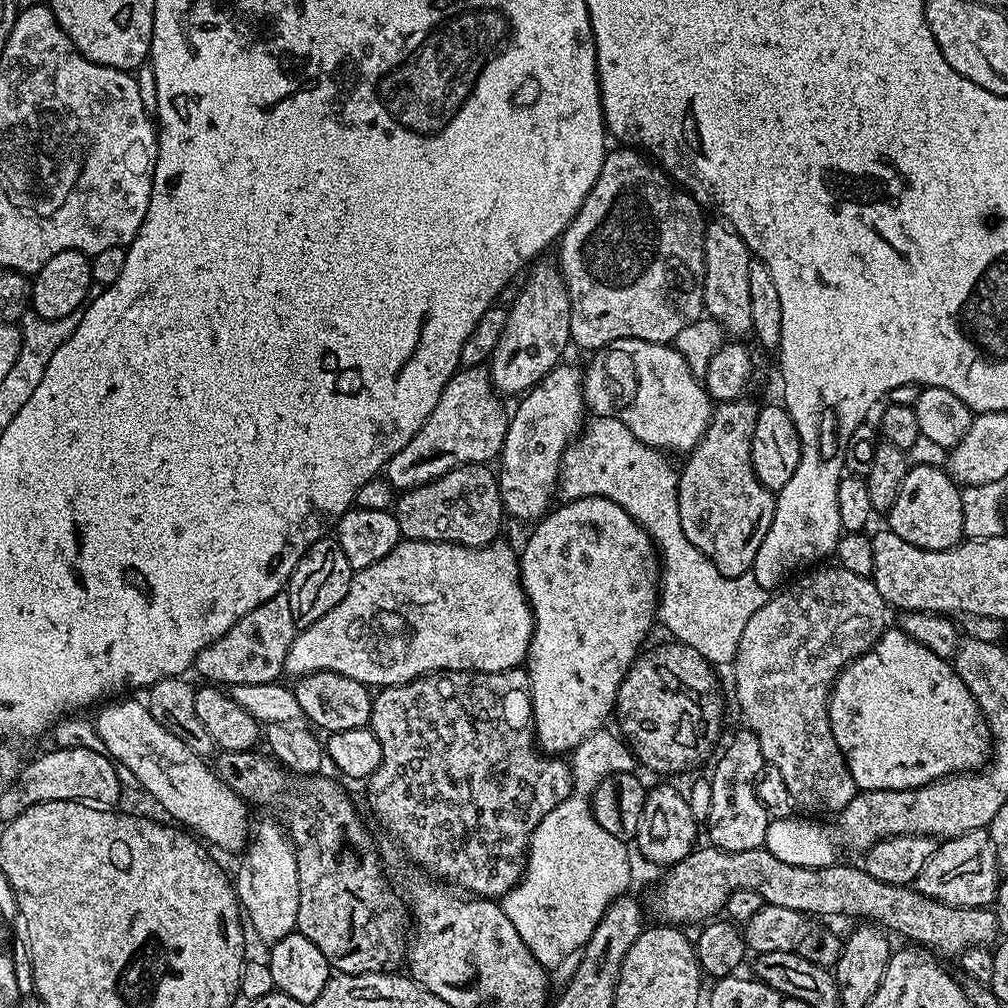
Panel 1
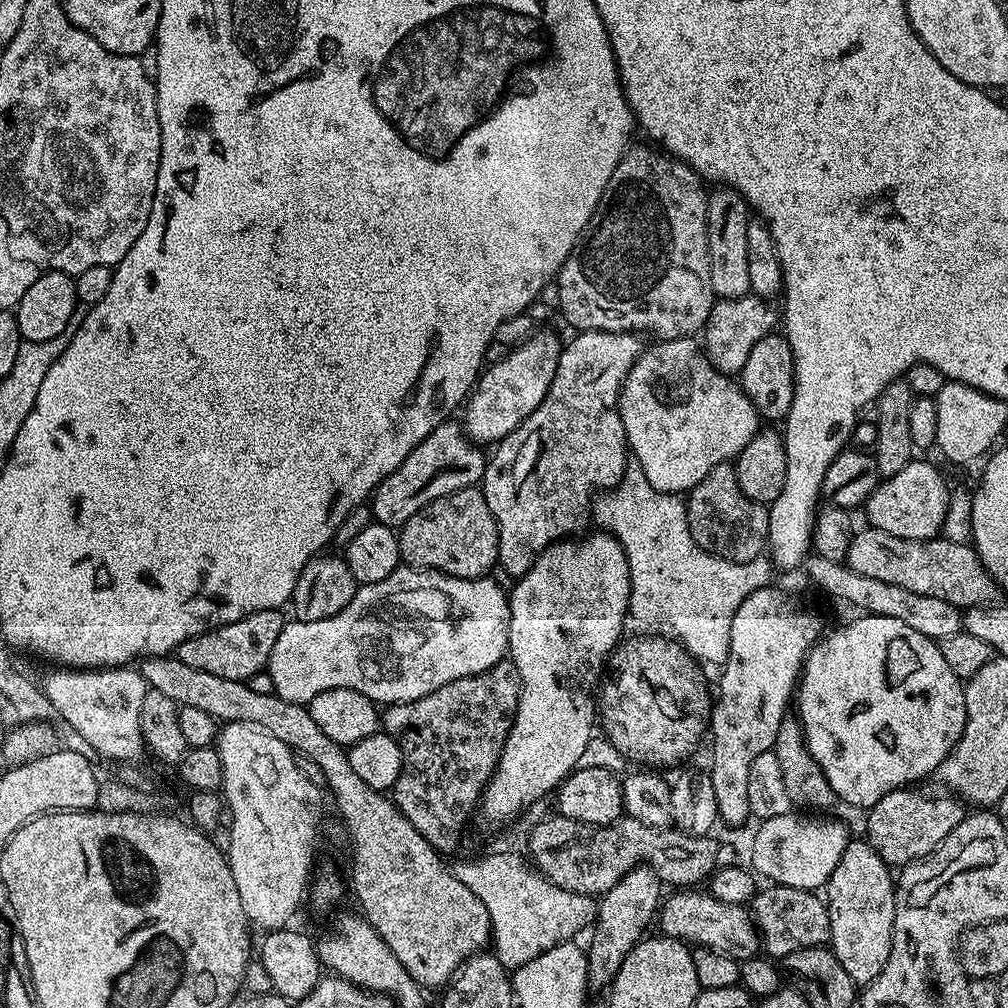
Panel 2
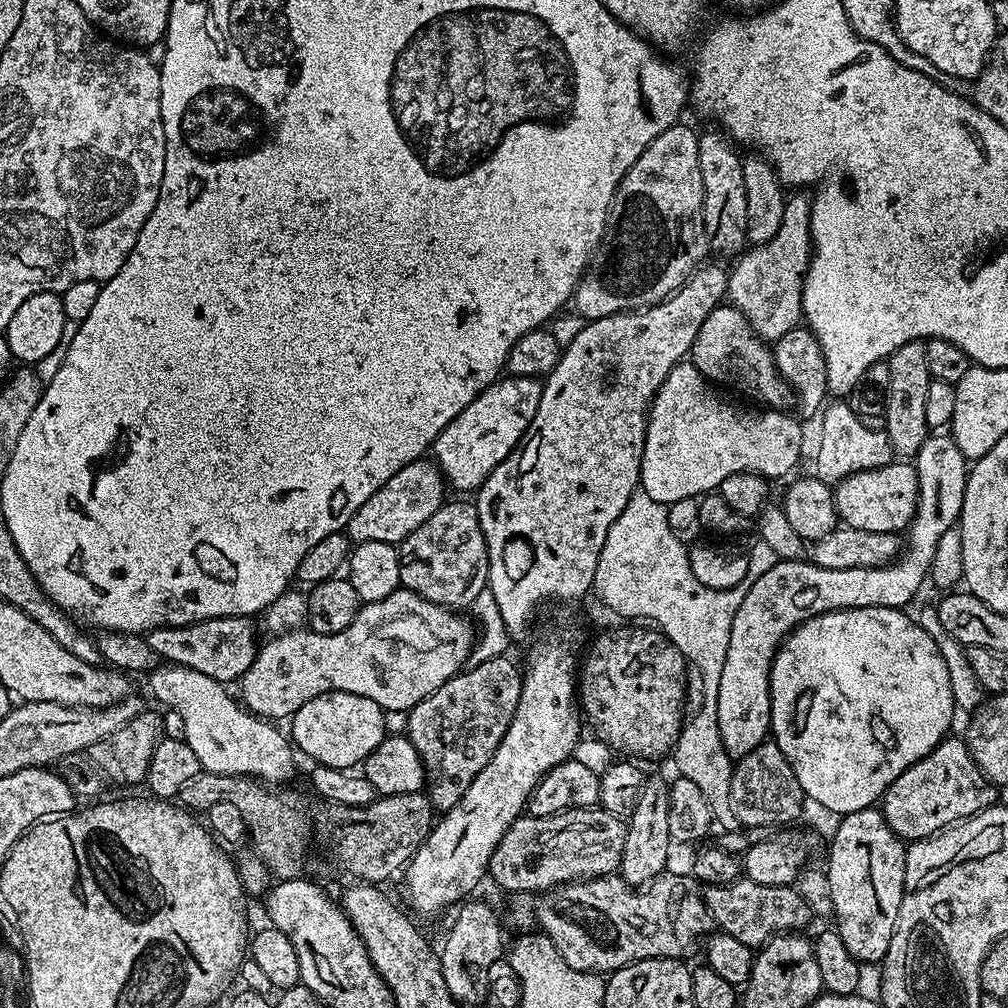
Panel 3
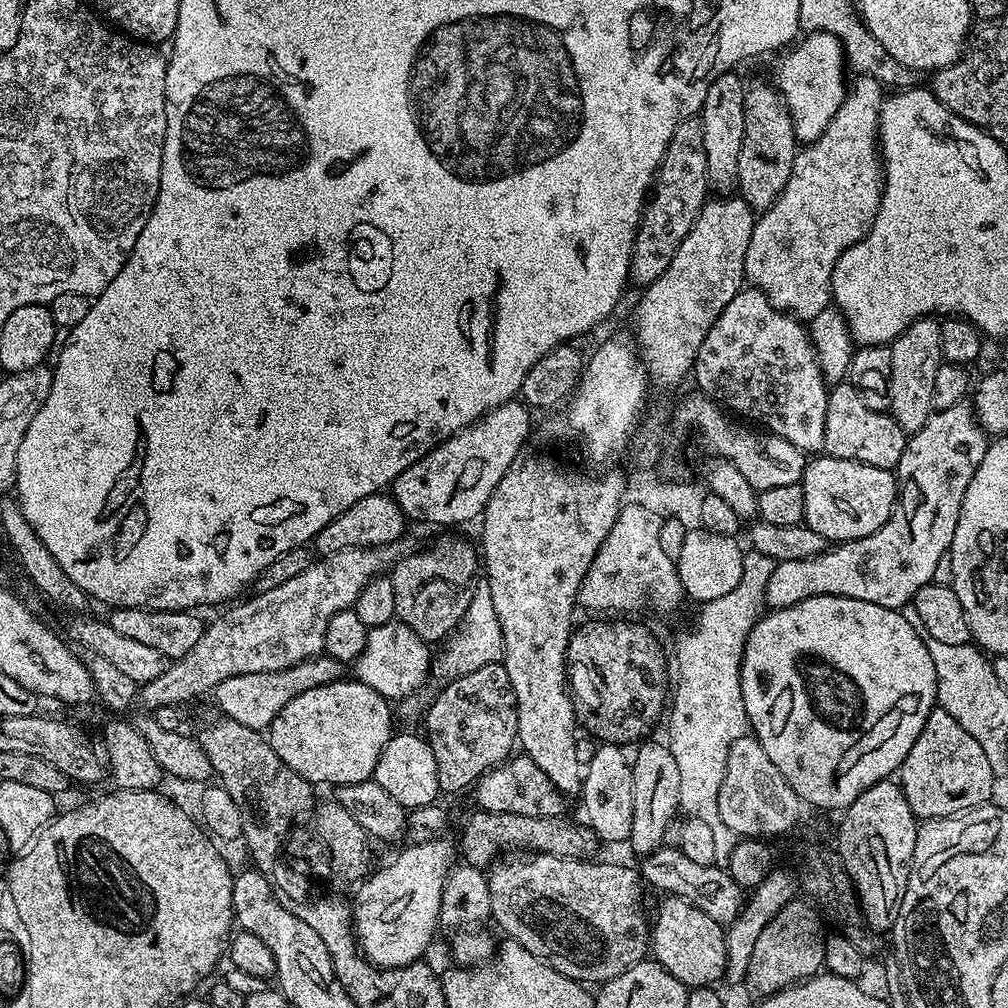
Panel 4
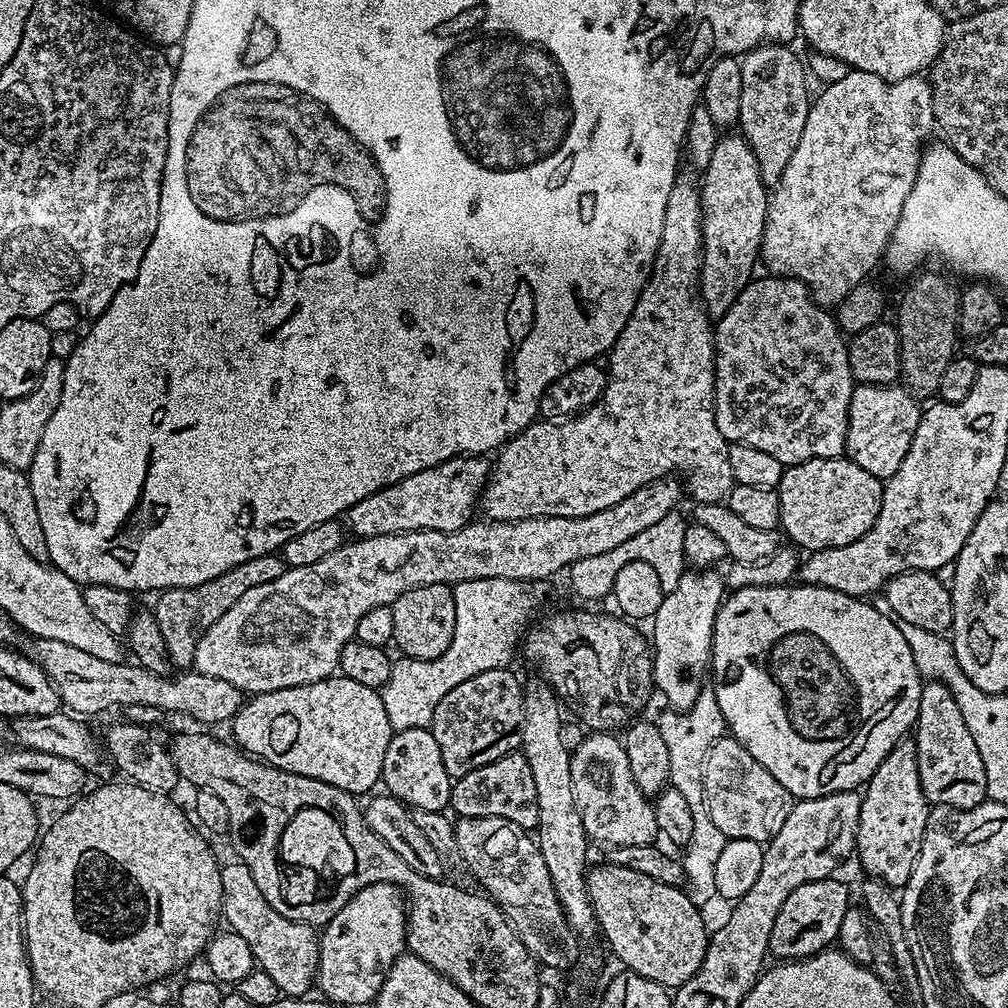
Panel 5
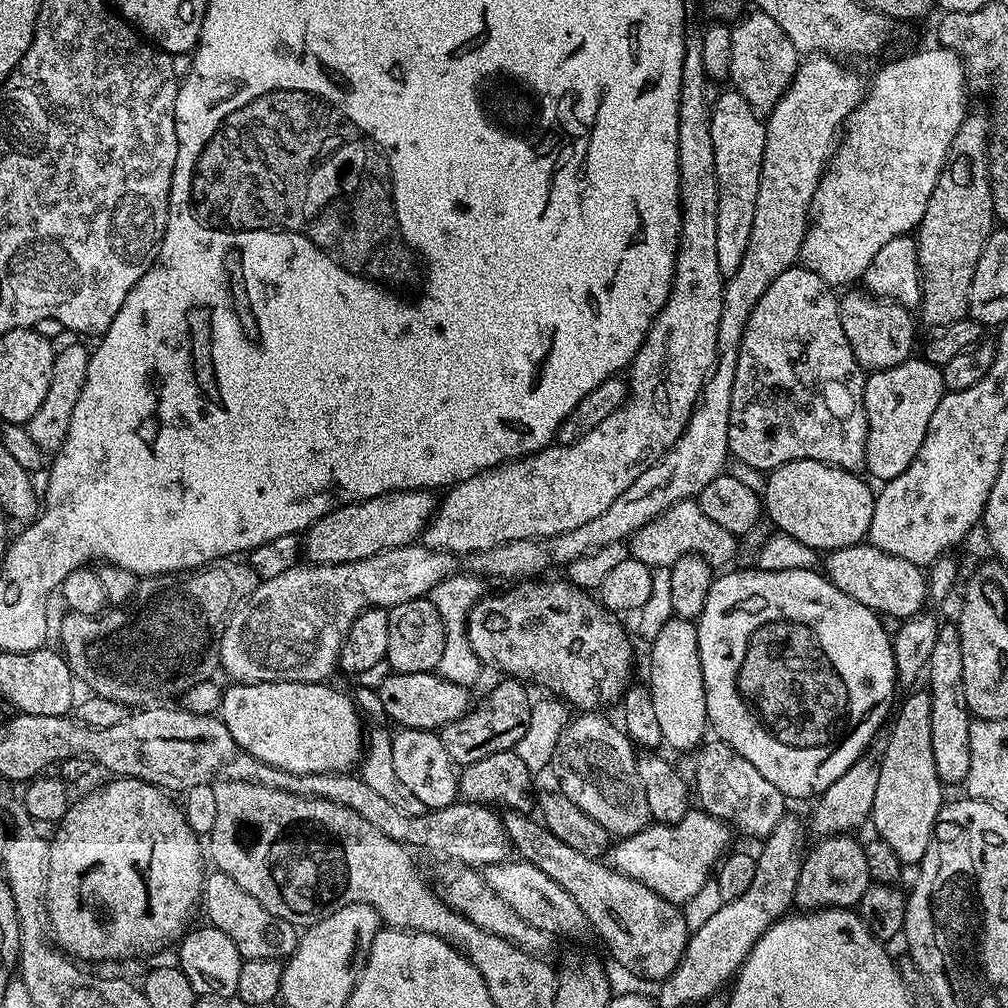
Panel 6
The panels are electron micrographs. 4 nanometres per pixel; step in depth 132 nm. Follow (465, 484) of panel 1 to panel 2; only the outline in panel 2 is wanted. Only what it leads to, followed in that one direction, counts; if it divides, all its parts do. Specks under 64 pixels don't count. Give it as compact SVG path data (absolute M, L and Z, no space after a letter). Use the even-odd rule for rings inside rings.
M473 486L454 490L454 494L446 494L418 510L414 518L407 520L398 529L400 538L400 559L410 568L427 568L433 572L444 572L448 576L457 576L467 580L478 580L489 575L493 567L497 567L500 558L500 539L498 526L494 522L494 514L490 514L490 506L486 506L486 498L479 487Z

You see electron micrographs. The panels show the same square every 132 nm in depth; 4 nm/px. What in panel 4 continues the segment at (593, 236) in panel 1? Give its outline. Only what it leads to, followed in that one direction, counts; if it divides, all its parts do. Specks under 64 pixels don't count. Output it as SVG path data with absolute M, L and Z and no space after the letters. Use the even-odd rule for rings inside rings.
M694 115L678 122L678 130L674 130L674 138L670 138L670 146L666 146L666 154L662 158L659 170L656 171L656 179L636 231L630 273L633 285L652 284L662 274L662 270L670 266L670 258L674 258L682 238L690 234L700 208L709 196L706 146L702 146L702 122L699 115Z

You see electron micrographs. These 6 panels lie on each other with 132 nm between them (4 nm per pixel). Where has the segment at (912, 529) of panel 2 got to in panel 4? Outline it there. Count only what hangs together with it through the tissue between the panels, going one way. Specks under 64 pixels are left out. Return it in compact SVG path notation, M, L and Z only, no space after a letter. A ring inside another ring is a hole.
M827 454L817 455L815 458L809 459L804 465L804 479L802 481L804 490L804 519L803 523L810 530L814 530L814 534L822 534L825 542L843 542L846 540L857 540L858 538L866 538L866 534L874 534L874 530L878 530L892 516L892 507L896 505L896 477L889 469L879 468L878 466L866 466L857 460L847 460L846 458L834 458Z

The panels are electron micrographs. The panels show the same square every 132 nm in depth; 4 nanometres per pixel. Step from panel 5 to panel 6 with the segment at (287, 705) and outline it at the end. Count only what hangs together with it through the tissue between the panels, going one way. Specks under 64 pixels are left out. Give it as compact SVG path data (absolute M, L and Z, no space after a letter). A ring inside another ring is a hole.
M239 682L229 683L223 689L220 698L219 717L224 721L226 730L230 730L230 738L234 738L234 742L238 742L238 746L242 750L246 750L254 758L258 758L262 762L266 762L275 768L281 768L287 772L294 774L330 774L331 772L349 772L359 765L362 759L362 753L366 747L366 728L360 725L362 712L357 707L355 699L351 695L348 696L344 692L339 692L336 688L331 688L331 683L321 682L318 684L299 684L298 682L258 682L257 684L242 684Z

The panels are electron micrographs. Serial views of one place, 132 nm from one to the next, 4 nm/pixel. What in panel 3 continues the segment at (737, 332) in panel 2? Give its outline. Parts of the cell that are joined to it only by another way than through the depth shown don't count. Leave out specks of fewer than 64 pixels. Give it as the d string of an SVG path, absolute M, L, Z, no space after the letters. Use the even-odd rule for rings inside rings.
M792 194L784 201L782 226L778 226L778 234L770 238L770 242L749 247L731 265L728 274L727 299L732 307L738 309L750 322L752 331L765 342L775 342L786 334L786 330L794 330L802 320L802 286L806 278L808 264L812 260L812 235L810 234L810 214L812 201L807 195Z

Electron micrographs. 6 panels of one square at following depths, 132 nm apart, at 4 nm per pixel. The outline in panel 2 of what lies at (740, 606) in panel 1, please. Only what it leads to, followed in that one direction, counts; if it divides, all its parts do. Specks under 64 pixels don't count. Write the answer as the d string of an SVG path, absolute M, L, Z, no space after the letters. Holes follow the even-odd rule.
M630 466L615 488L601 492L592 501L591 519L601 524L607 535L613 536L624 551L626 575L630 578L630 598L626 602L629 613L640 620L661 624L679 643L683 644L697 661L705 665L722 666L730 654L730 622L738 614L738 606L756 588L773 583L774 565L767 555L754 558L748 564L724 560L715 552L707 552L694 542L688 525L688 506L679 495L659 492L646 482L646 474L638 466Z

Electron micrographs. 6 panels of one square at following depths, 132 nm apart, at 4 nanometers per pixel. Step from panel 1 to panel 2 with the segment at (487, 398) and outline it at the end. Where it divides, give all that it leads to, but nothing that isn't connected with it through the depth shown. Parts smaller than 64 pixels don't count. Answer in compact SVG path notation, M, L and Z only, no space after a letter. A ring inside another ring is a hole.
M442 422L398 466L394 474L383 480L370 497L372 519L377 524L385 524L387 528L398 530L422 506L442 498L446 494L454 494L454 490L462 490L479 485L484 478L486 456L477 445L464 434L459 423Z

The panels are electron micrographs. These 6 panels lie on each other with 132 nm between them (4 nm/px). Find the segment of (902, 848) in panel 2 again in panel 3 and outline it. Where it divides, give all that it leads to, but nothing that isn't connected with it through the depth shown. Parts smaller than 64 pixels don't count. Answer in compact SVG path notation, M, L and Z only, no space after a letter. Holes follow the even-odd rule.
M945 738L926 758L914 762L884 791L882 811L890 830L905 842L924 840L995 805L997 785L981 774L963 739Z

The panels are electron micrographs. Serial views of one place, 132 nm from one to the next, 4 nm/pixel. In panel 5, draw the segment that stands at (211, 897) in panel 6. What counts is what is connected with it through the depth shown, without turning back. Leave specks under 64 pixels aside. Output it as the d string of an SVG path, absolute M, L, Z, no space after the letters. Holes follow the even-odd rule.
M242 862L225 863L220 869L222 878L223 919L227 927L246 938L259 971L270 974L278 982L281 993L288 998L304 998L313 991L320 966L320 942L313 925L291 917L283 917L262 898L262 890L254 883L254 874Z

